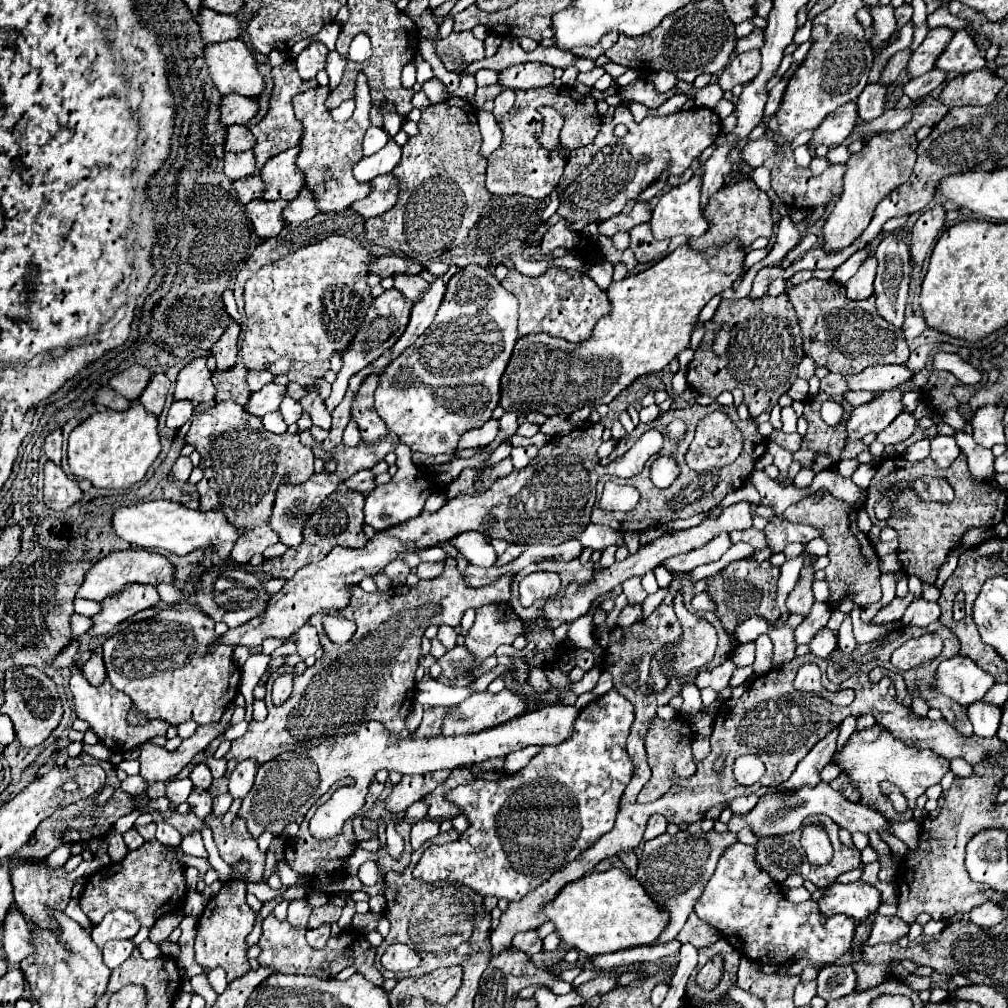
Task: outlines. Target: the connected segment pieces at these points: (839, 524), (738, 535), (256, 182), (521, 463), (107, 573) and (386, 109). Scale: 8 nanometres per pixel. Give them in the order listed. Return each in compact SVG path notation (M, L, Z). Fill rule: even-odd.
M861 489L861 499L857 503L847 503L843 499L833 497L829 491L825 491L821 495L821 499L817 499L817 493L809 495L803 501L787 507L785 513L783 513L783 517L789 519L791 523L807 523L807 525L813 525L813 527L821 529L821 539L825 539L827 545L829 545L827 557L831 559L831 563L825 567L824 571L826 575L825 581L829 585L833 602L841 601L850 592L855 593L855 595L861 595L860 597L863 596L863 599L865 597L865 601L859 604L857 604L855 598L855 604L860 607L877 603L881 599L881 587L879 587L881 569L879 569L877 553L875 553L873 545L869 543L867 535L863 535L857 529L857 515L865 507L867 499L869 499L869 495L867 495L865 489ZM838 576L841 576L841 580ZM843 582L850 584L849 590Z
M749 527L749 529L745 529L745 531L733 531L733 533L731 533L731 541L733 541L733 543L739 543L739 541L749 543L749 545L753 545L755 549L765 549L765 547L767 547L765 537L763 537L763 531L755 529L755 527Z
M251 175L249 179L233 181L233 187L235 187L241 203L249 203L251 199L259 199L263 193L263 181L259 175Z
M515 447L513 451L511 451L511 459L513 459L513 467L515 469L523 469L523 467L527 467L533 459L535 459L535 455L537 455L537 447Z
M125 549L125 551L109 553L107 557L93 563L93 567L85 573L85 581L81 583L77 597L101 601L107 595L115 595L117 591L121 591L125 583L157 585L157 583L171 583L171 581L173 581L173 563L169 563L163 555L149 553L149 551L143 551L143 549Z
M379 103L379 105L377 105L377 109L379 109L379 111L381 111L381 115L383 115L383 129L389 135L395 135L395 133L401 129L401 123L403 123L403 117L400 117L397 114L395 105L391 105L391 103Z

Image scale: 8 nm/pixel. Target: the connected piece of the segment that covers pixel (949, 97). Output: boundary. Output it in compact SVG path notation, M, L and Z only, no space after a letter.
M987 67L959 75L951 81L945 81L945 87L939 95L939 101L947 107L957 105L989 105L999 89L1005 85L1003 79L995 77Z

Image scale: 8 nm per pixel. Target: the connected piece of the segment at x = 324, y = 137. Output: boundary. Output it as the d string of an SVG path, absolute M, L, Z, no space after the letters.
M357 75L355 83L355 111L351 119L345 123L337 123L331 119L329 109L325 107L325 99L329 95L329 87L315 87L305 93L299 93L293 97L295 115L303 125L303 137L301 137L301 151L297 155L297 167L305 175L305 189L313 191L313 199L317 199L317 209L323 213L329 211L343 211L351 203L363 199L369 193L369 183L359 183L351 169L357 161L363 157L363 135L369 129L369 111L373 107L369 85L365 75Z

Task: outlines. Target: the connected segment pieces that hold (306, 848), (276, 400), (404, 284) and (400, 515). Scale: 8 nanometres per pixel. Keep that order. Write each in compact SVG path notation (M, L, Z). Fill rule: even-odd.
M346 778L335 783L306 813L304 820L299 825L299 833L297 833L295 837L287 839L287 843L285 843L285 861L287 861L287 865L289 865L295 873L307 875L311 881L317 881L317 883L321 883L321 885L329 885L329 883L339 881L339 879L345 877L347 861L349 861L349 857L357 851L357 839L355 839L355 833L353 833L353 819L349 819L349 821L343 825L343 831L341 831L337 837L329 839L329 841L317 841L317 839L313 839L313 837L309 835L309 821L317 807L325 803L339 787L351 785L354 785L354 781L351 778Z
M269 383L261 391L255 391L249 395L249 403L245 405L245 411L257 417L263 417L269 411L277 411L283 397L285 397L285 387Z
M393 275L393 285L409 301L417 301L417 297L429 287L429 283L423 277L419 277L419 275Z
M399 445L395 449L395 455L397 455L397 473L391 477L387 485L379 485L365 499L365 509L363 509L365 523L369 523L375 531L383 531L385 527L395 527L397 523L405 523L417 517L423 509L425 499L437 491L437 483L429 477L429 473L413 463L413 453L409 451L409 447Z

